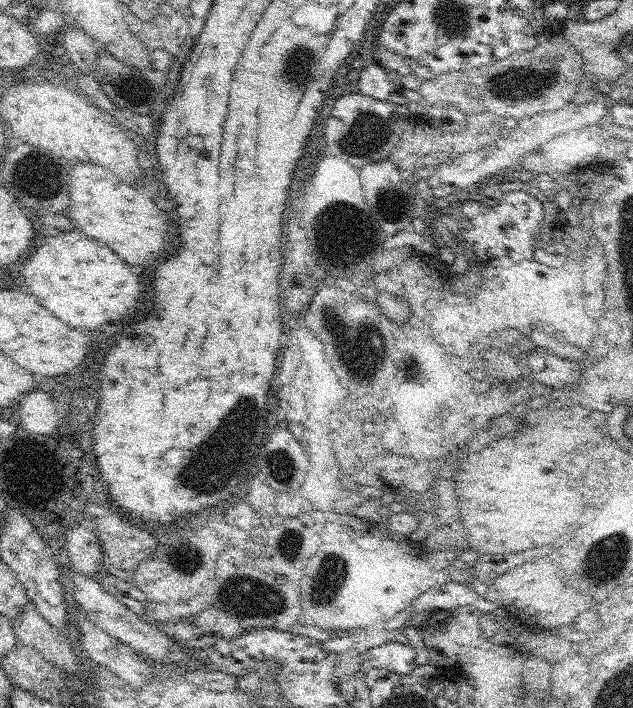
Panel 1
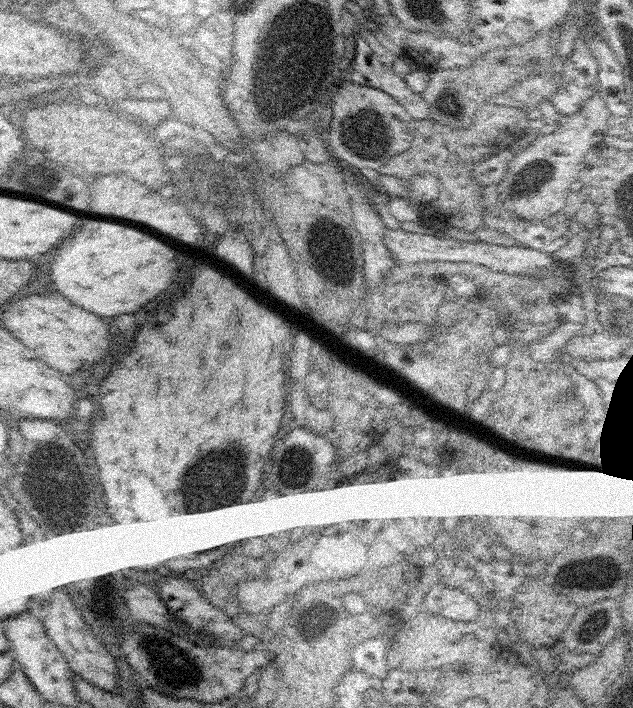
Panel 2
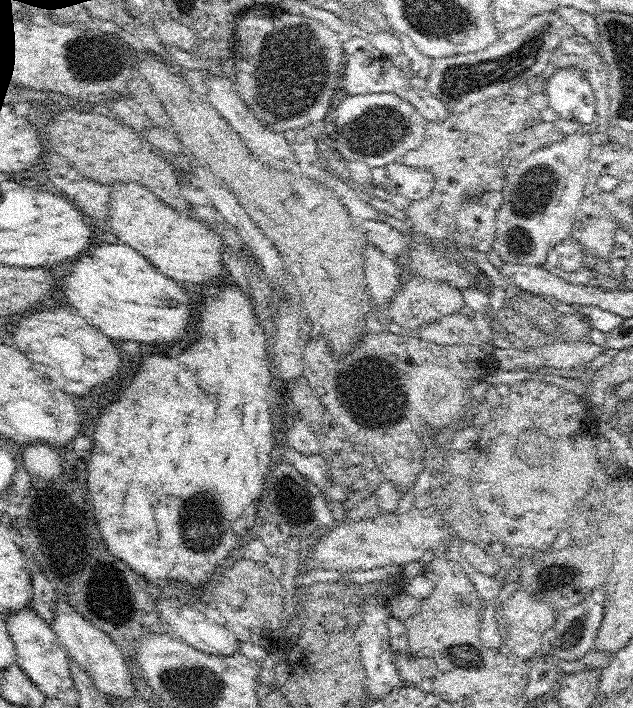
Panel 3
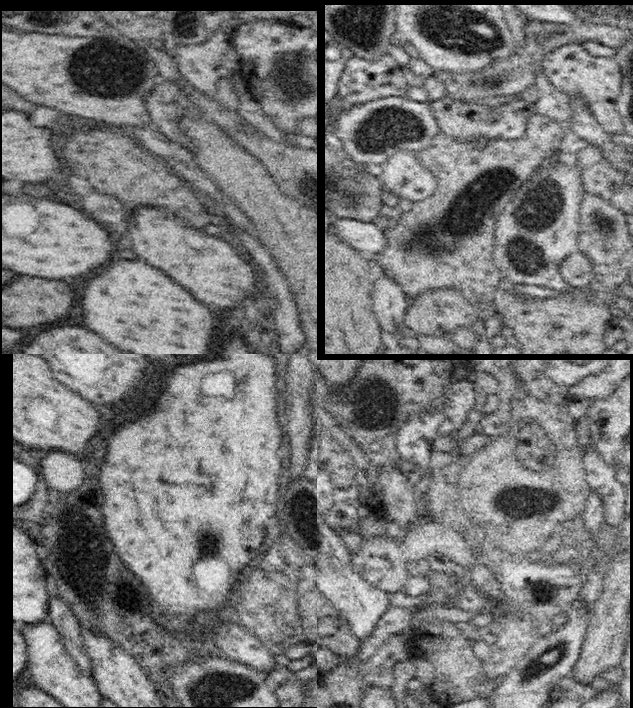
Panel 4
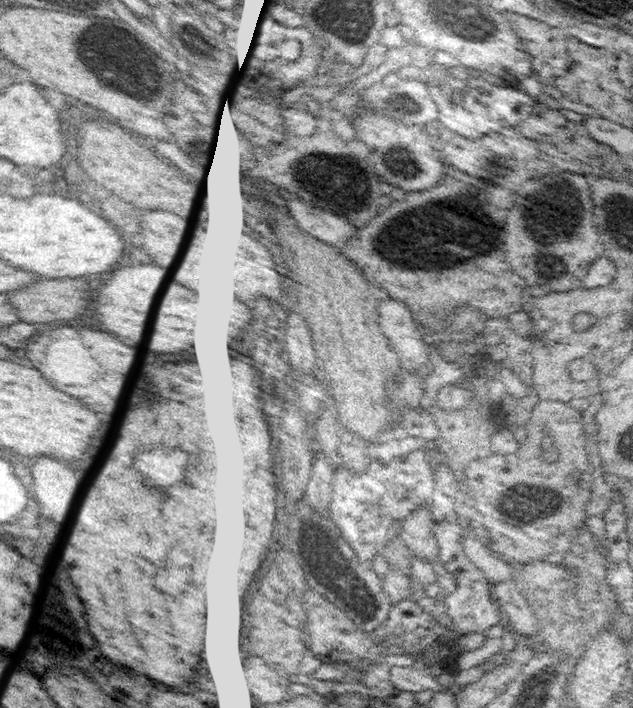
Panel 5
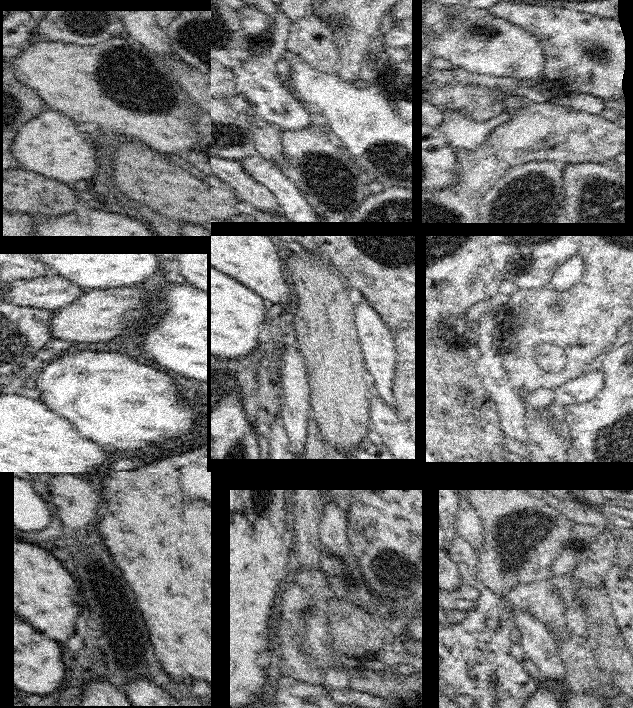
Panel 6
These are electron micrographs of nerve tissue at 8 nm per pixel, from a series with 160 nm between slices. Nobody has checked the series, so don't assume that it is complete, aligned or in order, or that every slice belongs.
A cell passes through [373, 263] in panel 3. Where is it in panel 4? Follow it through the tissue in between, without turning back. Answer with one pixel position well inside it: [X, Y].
[390, 305]

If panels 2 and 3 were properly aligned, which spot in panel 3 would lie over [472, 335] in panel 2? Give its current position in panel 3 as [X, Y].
[485, 341]

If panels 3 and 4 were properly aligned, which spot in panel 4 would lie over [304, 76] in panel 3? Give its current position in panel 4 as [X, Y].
[305, 86]

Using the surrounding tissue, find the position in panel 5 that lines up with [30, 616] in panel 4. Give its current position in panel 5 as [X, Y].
[10, 629]

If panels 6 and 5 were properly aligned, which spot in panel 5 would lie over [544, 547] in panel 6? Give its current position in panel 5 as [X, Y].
[538, 528]

